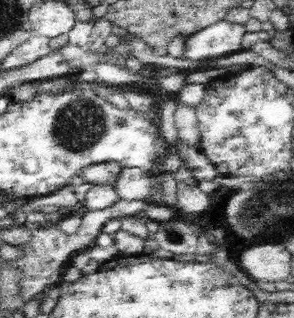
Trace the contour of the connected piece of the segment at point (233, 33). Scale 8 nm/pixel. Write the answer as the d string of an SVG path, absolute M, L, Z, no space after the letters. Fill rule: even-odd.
M226 19L209 24L184 38L181 58L201 62L241 51L245 33L244 24L227 22Z

